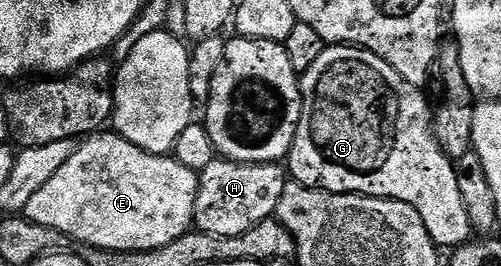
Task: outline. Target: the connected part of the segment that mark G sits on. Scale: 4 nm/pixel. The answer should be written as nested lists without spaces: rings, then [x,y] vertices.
[[[348,45],[326,46],[325,51],[319,53],[319,61],[315,61],[315,65],[311,65],[311,69],[307,69],[300,76],[300,80],[301,120],[299,121],[299,129],[295,133],[293,147],[287,156],[288,174],[296,182],[302,183],[304,187],[330,191],[336,195],[366,195],[376,199],[403,201],[407,205],[411,205],[411,209],[415,209],[415,213],[419,213],[419,217],[423,217],[423,225],[427,229],[431,241],[439,249],[464,247],[466,243],[474,238],[471,217],[467,217],[467,209],[463,209],[463,198],[462,194],[459,193],[454,160],[450,159],[447,153],[443,153],[439,141],[433,136],[433,115],[431,114],[431,107],[429,111],[429,103],[425,100],[424,95],[426,92],[422,88],[413,87],[407,81],[403,81],[403,77],[399,77],[399,73],[395,73],[395,69],[391,69],[391,65],[387,65],[387,61],[383,61],[383,57],[365,51],[362,47]]]

